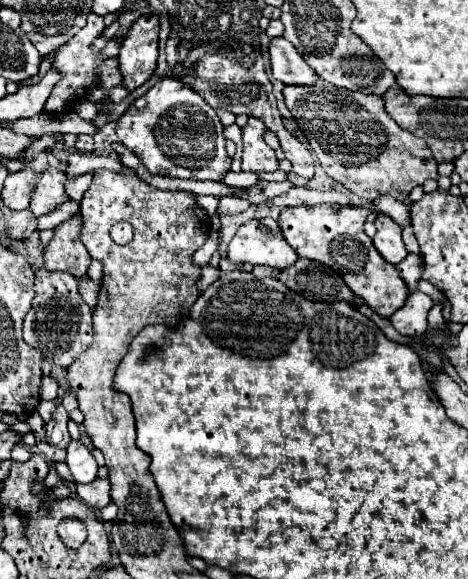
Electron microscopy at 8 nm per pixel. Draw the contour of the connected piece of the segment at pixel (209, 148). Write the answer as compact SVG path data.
M161 78L141 98L131 102L127 112L117 122L119 142L129 148L141 164L159 176L193 178L193 180L221 180L231 168L225 152L223 124L217 112L207 102L183 86L177 78Z

